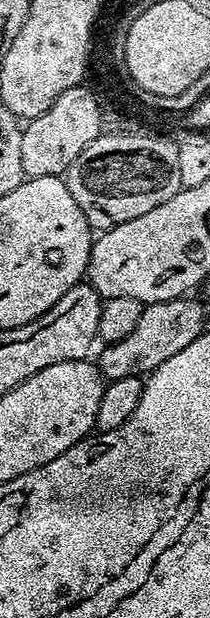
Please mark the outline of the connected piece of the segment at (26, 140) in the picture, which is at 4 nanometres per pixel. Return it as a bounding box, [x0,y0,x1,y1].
[21,85,102,178]

